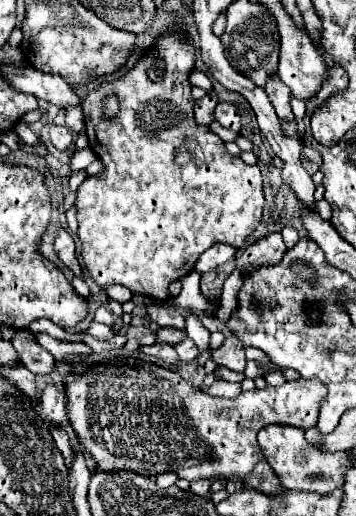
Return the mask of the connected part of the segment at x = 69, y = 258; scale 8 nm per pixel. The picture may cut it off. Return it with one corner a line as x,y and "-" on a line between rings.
59,229
57,237
55,237
55,253
75,275
81,277
81,265
75,257
75,241
71,239
71,235
65,229

